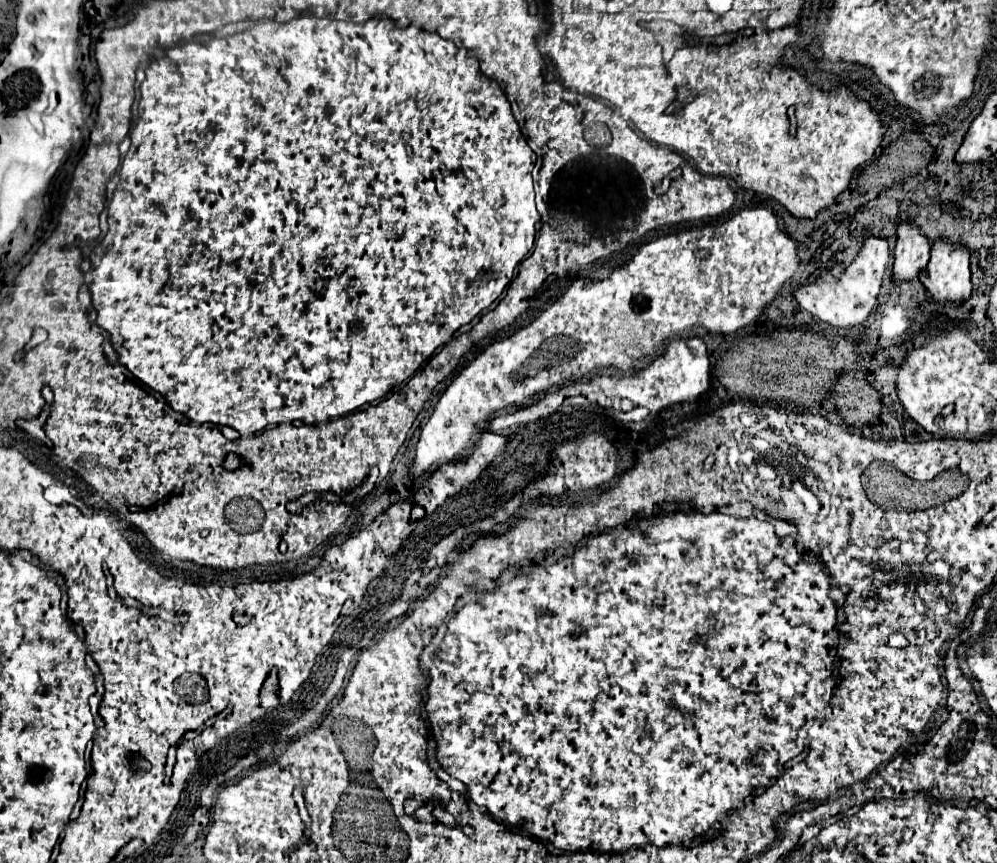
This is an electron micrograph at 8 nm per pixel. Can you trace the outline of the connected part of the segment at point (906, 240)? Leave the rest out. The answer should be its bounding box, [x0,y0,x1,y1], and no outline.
[894,223,930,279]

